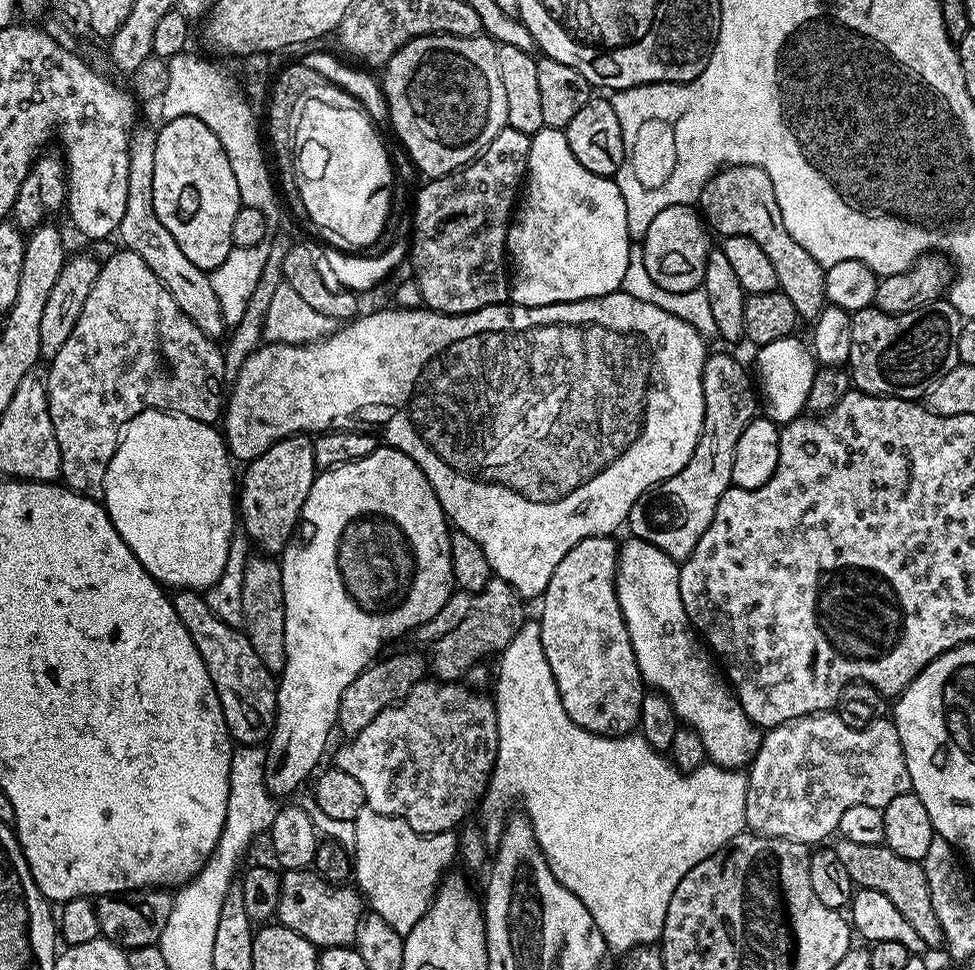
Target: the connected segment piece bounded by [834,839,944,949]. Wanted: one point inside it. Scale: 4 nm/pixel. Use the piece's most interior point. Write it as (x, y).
(876, 867)

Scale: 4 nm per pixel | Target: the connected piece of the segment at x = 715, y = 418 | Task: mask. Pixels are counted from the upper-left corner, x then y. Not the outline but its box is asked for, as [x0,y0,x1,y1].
[626,351,758,562]

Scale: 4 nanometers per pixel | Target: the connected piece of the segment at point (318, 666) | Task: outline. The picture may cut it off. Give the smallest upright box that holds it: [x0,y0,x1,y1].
[264,446,454,798]

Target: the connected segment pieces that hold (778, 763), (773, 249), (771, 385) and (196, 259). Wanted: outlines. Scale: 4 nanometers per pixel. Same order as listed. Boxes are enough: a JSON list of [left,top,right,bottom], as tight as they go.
[[745,711,912,846],[698,164,826,322],[756,335,818,426],[154,116,240,270]]

